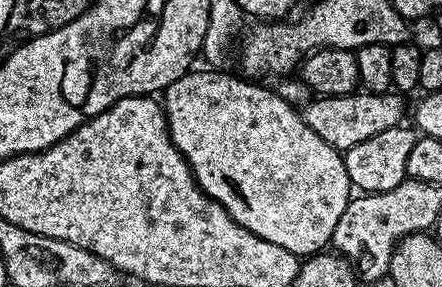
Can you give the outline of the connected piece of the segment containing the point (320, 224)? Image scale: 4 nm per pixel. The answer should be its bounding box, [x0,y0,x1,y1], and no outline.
[165,69,353,257]

